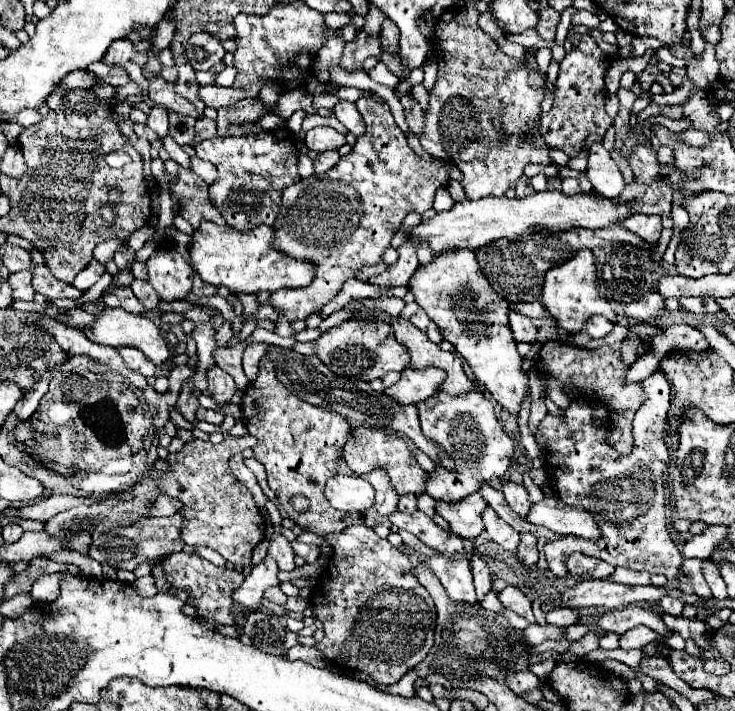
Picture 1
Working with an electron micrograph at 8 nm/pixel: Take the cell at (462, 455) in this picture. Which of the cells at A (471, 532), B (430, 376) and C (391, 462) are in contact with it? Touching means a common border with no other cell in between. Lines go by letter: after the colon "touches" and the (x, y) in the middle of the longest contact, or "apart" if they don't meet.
A: touches (459, 500)
B: touches (428, 397)
C: touches (426, 482)

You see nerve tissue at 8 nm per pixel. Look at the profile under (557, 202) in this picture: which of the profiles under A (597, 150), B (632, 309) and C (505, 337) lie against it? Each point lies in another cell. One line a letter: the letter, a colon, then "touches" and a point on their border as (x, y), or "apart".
A: touches (604, 196)
B: apart
C: touches (456, 250)

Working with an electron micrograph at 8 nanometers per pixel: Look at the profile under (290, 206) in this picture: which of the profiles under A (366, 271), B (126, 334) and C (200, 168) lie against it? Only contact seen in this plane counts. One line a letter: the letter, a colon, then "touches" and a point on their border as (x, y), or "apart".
A: touches (365, 264)
B: apart
C: apart

